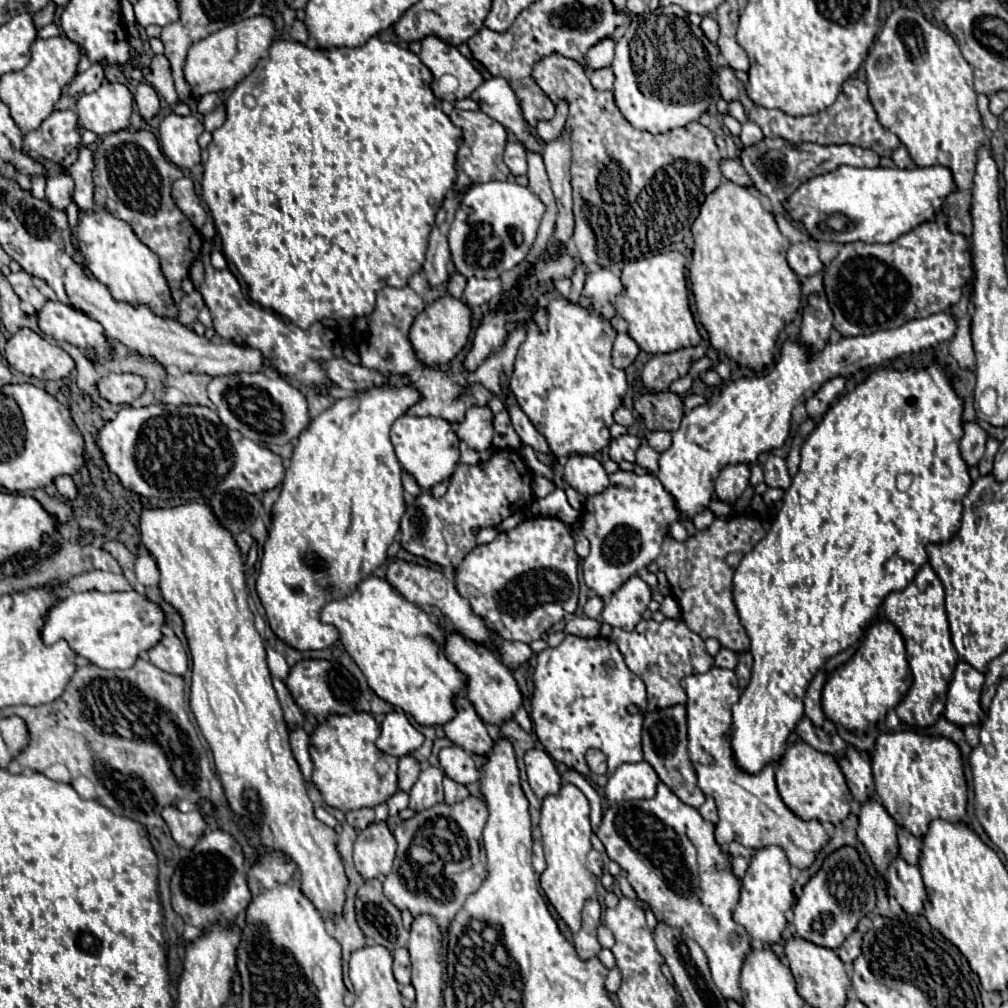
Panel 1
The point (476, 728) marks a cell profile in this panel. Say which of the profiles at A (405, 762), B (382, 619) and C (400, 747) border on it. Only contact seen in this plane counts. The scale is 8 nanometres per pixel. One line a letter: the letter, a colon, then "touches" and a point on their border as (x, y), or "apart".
A: apart
B: touches (455, 709)
C: apart

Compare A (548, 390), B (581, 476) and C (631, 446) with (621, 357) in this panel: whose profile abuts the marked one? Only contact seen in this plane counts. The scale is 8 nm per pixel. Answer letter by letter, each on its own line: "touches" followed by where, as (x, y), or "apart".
A: touches (611, 356)
B: apart
C: apart

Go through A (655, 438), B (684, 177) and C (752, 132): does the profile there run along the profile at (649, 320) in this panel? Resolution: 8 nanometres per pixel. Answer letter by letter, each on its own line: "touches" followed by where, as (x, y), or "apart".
A: apart
B: touches (646, 256)
C: apart

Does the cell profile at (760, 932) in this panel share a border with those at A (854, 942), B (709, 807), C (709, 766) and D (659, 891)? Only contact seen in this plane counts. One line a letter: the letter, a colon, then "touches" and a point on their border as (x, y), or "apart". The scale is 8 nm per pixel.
A: apart
B: apart
C: touches (782, 850)
D: touches (734, 919)

